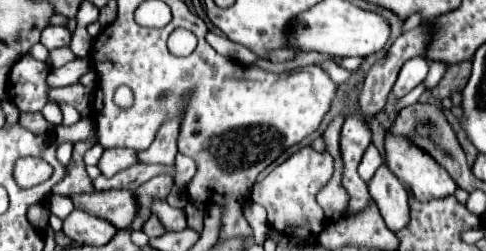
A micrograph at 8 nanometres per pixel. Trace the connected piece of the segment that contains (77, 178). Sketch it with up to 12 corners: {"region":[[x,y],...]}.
{"region":[[91,141],[73,145],[67,173],[53,187],[57,195],[93,193],[83,155]]}

